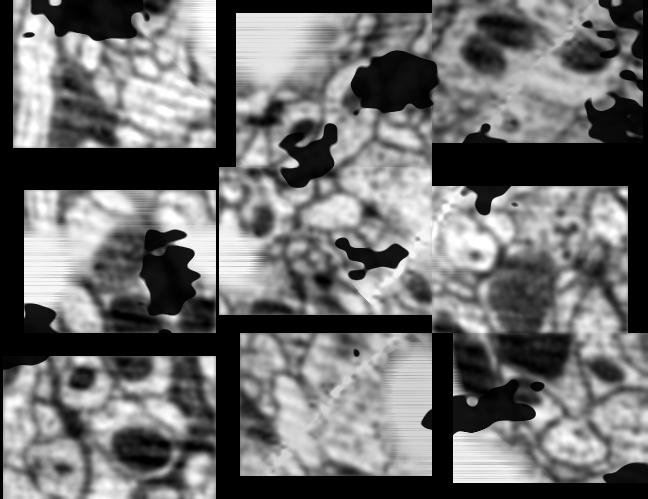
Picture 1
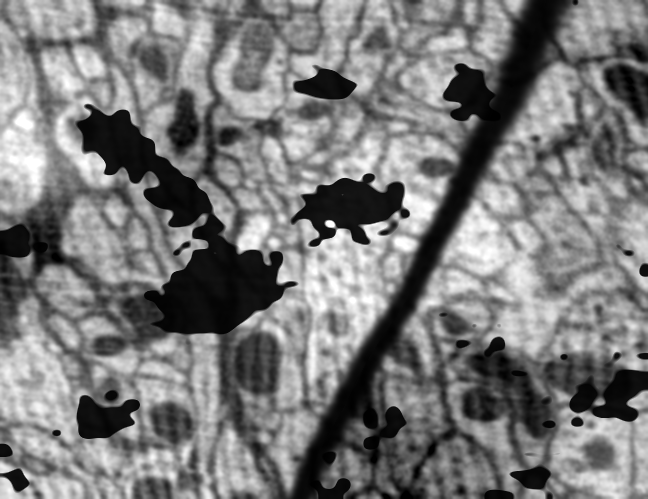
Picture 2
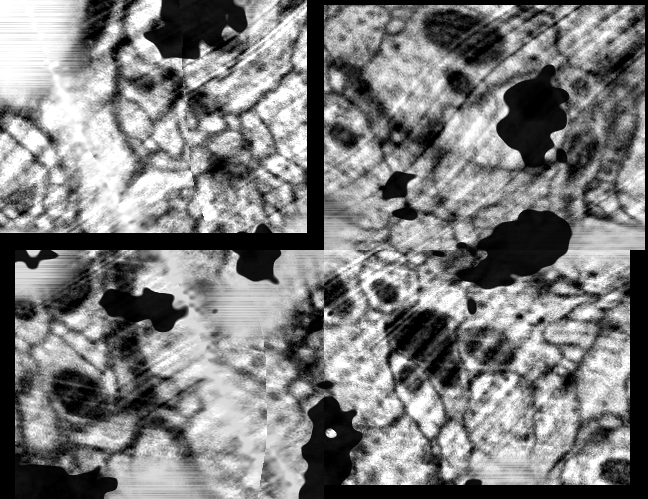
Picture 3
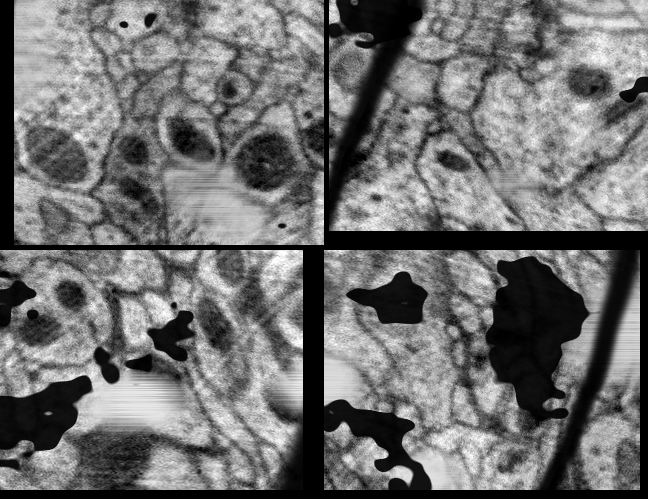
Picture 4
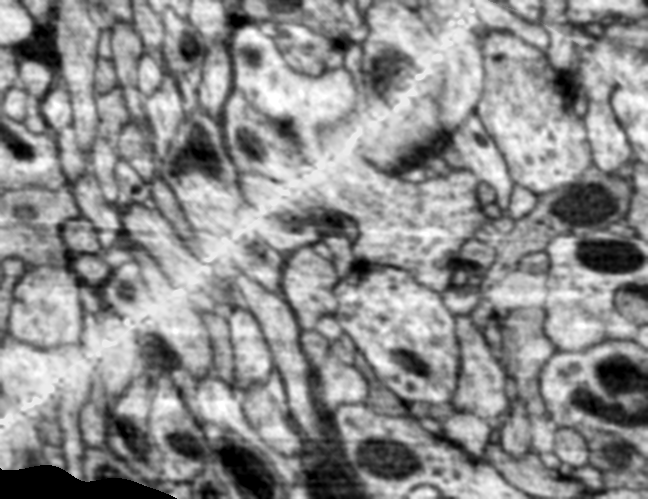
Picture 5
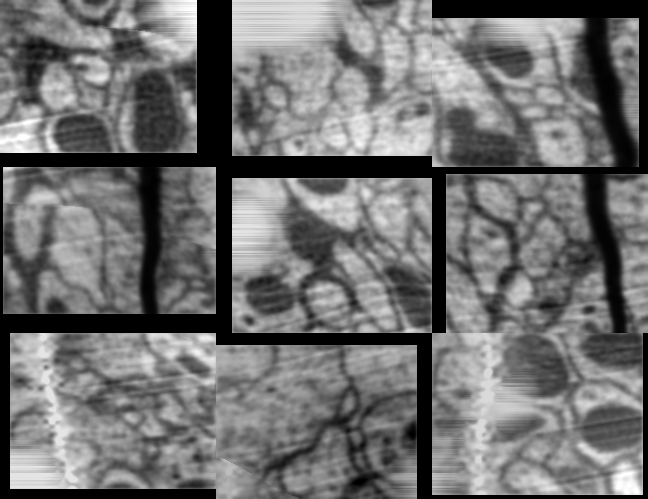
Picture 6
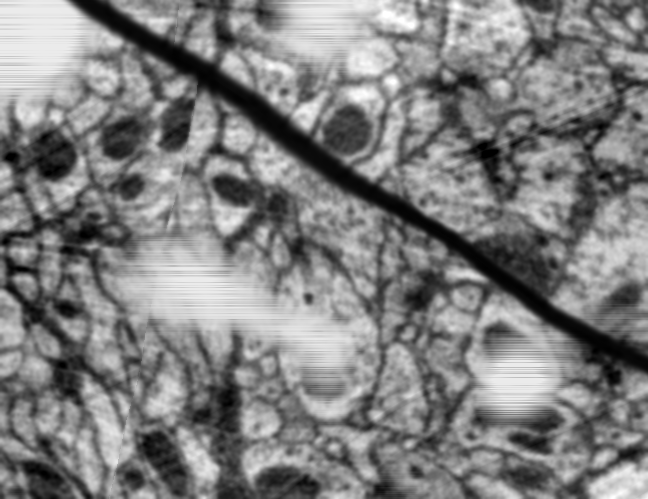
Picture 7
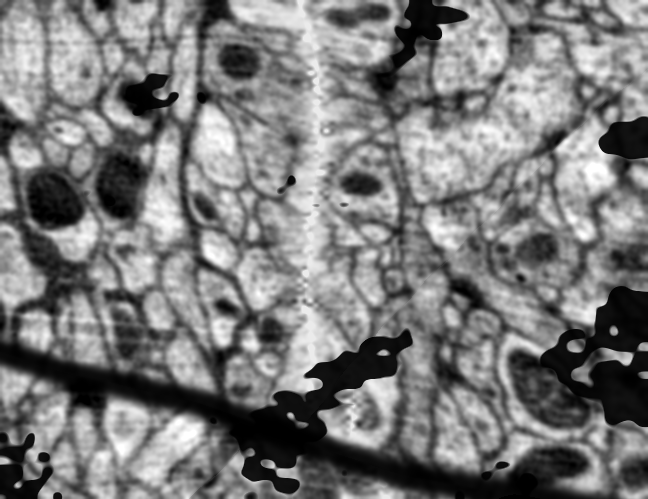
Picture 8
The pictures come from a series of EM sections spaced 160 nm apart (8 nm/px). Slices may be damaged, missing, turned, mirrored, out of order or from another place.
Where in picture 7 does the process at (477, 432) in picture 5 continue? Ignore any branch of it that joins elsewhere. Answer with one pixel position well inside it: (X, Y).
(361, 442)

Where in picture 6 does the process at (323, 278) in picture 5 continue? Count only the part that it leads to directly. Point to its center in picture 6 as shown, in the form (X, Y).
(518, 55)

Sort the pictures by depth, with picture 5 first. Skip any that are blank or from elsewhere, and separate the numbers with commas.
5, 7, 8, 6, 4, 2, 3, 1

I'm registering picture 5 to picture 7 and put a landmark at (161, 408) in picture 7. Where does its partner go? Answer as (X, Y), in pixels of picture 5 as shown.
(233, 401)

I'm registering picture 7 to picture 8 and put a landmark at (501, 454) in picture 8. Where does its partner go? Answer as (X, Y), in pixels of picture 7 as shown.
(450, 405)

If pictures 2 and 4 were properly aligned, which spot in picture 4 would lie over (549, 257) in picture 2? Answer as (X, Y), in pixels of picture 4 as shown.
(309, 38)

